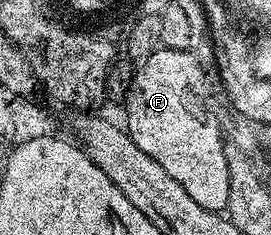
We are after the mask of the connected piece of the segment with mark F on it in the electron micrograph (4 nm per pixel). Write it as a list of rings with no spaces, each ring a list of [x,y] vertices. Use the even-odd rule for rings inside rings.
[[[159,47],[142,64],[142,69],[133,73],[128,91],[125,93],[126,133],[148,154],[164,166],[164,171],[189,194],[199,206],[209,212],[225,213],[228,206],[228,158],[226,157],[227,141],[224,139],[222,126],[217,115],[210,113],[206,103],[210,100],[210,84],[206,81],[206,68],[197,60],[194,52],[181,52],[166,47]]]

